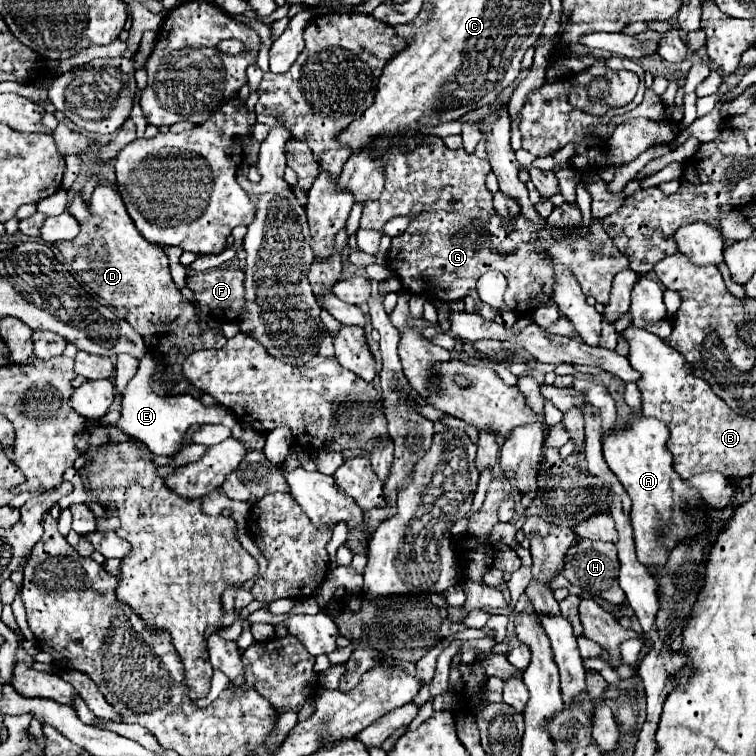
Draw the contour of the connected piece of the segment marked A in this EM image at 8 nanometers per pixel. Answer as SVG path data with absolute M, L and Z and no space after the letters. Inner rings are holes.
M634 409L626 427L618 431L612 429L602 437L604 459L632 499L630 521L634 527L636 555L650 571L664 565L672 545L684 537L696 537L696 533L706 531L706 517L700 513L700 493L698 489L684 485L680 475L672 469L672 455L666 449L668 437L668 427L664 427L662 421L644 417L642 411ZM658 533L664 533L662 541L658 541Z

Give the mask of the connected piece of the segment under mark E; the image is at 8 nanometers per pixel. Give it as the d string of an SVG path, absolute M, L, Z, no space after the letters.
M146 353L140 359L138 373L128 381L124 393L122 393L122 415L116 423L118 428L130 437L146 443L146 447L154 455L174 455L184 441L184 433L190 425L202 423L202 425L236 425L238 419L232 415L230 409L224 405L212 405L204 407L198 399L192 395L178 395L178 397L164 397L152 391L152 377L158 373L158 365L150 353Z

